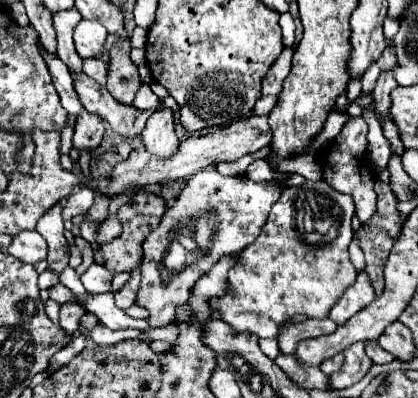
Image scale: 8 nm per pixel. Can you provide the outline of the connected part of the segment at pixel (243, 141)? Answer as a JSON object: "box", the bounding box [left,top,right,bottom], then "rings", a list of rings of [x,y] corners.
{"box":[84,116,272,196],"rings":[[[248,116],[248,118],[238,120],[226,128],[210,132],[206,136],[200,136],[200,138],[188,136],[188,138],[180,140],[178,152],[174,152],[168,160],[156,160],[156,156],[146,152],[144,146],[138,146],[138,150],[132,150],[130,156],[114,168],[112,180],[84,180],[84,184],[90,188],[98,188],[106,196],[112,196],[112,194],[122,194],[132,184],[146,186],[146,184],[154,184],[154,182],[160,182],[160,184],[176,182],[176,180],[194,176],[196,172],[200,172],[208,166],[218,166],[220,162],[234,162],[250,152],[258,152],[260,148],[270,144],[270,136],[272,134],[270,134],[270,126],[268,126],[266,116]]]}

